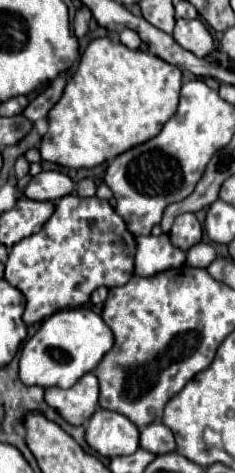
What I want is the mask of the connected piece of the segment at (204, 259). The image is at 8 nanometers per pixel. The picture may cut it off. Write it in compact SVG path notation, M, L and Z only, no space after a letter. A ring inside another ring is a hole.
M199 243L187 251L187 265L209 267L215 261L215 249L209 243Z

